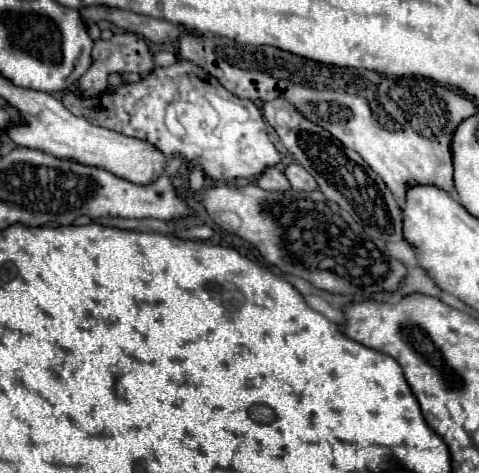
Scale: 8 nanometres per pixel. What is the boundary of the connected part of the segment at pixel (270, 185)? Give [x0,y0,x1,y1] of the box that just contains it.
[258,168,290,190]

